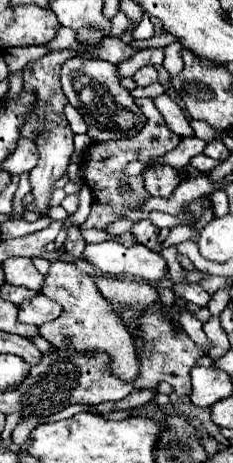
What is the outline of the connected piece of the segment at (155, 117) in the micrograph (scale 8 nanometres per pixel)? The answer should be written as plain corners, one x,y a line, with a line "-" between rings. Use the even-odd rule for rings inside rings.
143,97
143,99
135,99
137,107
143,111
143,115
147,117
147,123
145,127
133,135
133,137
127,137
127,139
115,139
115,141
93,141
85,155
83,155
83,161
81,161
81,167
83,167
83,183
91,187
91,193
93,193
93,207
91,207
91,215
89,219
81,225
83,229
105,229
107,225
111,225
113,221
121,219
121,215
125,211
141,211
139,207
149,199
147,195
147,189
143,189
143,171
135,177
129,177
125,175
125,165
131,163
131,161
141,161
145,167
153,167
157,165
157,159
165,157
165,153
177,149
177,145
181,143
181,137
175,135
167,123
163,123
163,115
157,111
157,107
151,103
149,97
-
121,183
129,183
133,185
133,195
123,195
119,191
119,185

